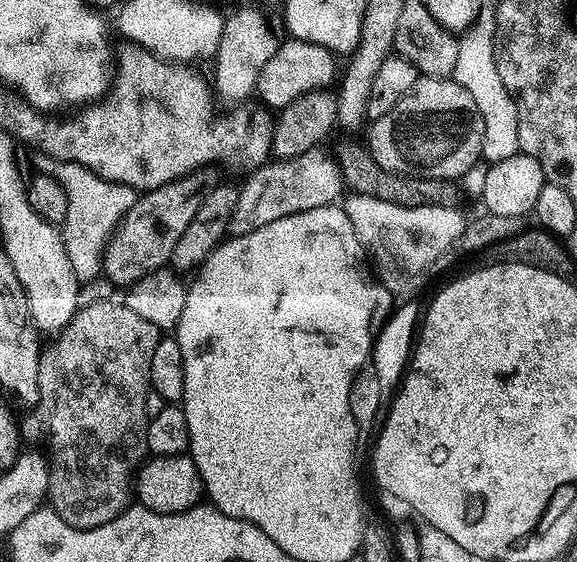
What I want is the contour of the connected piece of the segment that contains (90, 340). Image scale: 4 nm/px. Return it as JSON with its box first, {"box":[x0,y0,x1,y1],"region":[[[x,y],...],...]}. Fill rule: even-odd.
{"box":[20,300,160,529],"region":[[[121,300],[118,301],[94,301],[91,305],[83,304],[75,313],[66,328],[57,336],[54,350],[51,353],[43,352],[38,359],[38,401],[29,410],[26,422],[21,422],[20,429],[30,443],[34,443],[37,437],[50,437],[50,443],[54,447],[54,455],[50,457],[49,491],[47,500],[54,513],[60,515],[69,526],[74,529],[91,529],[102,526],[106,522],[118,516],[122,510],[129,506],[132,497],[132,478],[137,465],[144,457],[144,442],[146,439],[145,399],[151,391],[150,368],[152,367],[152,355],[156,352],[156,343],[160,340],[160,330],[148,319],[136,315]]]}

